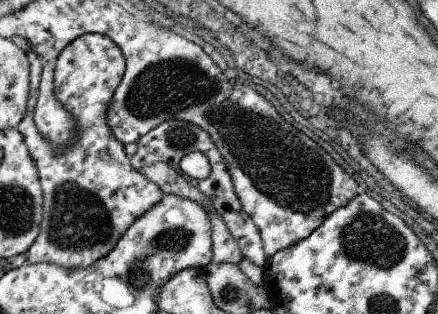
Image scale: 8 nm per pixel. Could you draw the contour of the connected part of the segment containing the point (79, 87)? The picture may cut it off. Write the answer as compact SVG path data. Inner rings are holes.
M91 33L81 35L64 47L56 60L54 72L56 96L63 103L64 109L72 113L73 121L76 121L75 133L78 135L76 141L72 143L72 147L62 153L58 153L36 129L33 111L39 95L41 61L33 49L27 53L27 58L30 62L30 99L27 113L17 128L23 134L28 153L34 159L36 169L38 169L43 191L43 218L40 222L40 233L28 248L26 263L30 265L42 262L54 263L54 265L66 269L86 269L107 256L108 252L111 252L112 248L119 243L128 228L163 200L164 193L156 182L144 177L144 174L131 164L124 146L112 135L112 129L106 123L108 105L111 105L112 95L116 92L116 87L123 81L125 72L123 50L116 45L115 41L112 41L111 37Z

